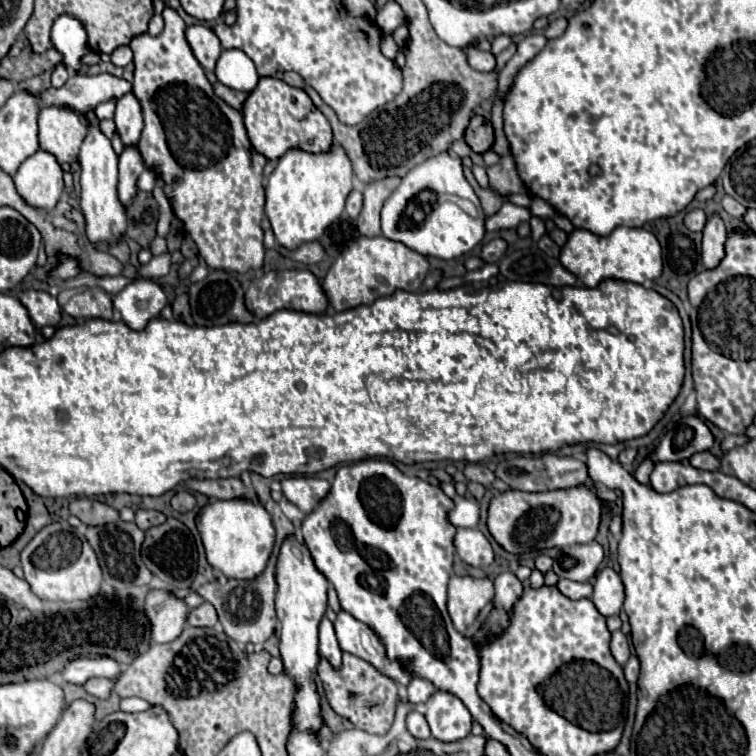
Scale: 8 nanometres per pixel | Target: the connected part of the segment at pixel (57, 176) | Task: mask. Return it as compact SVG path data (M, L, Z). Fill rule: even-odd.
M38 150L14 174L14 184L22 200L40 210L52 210L64 192L62 168L48 152Z

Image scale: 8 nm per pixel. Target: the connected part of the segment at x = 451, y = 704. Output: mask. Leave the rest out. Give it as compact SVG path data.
M438 690L434 696L430 696L426 708L426 720L434 738L454 742L470 734L472 716L458 696Z

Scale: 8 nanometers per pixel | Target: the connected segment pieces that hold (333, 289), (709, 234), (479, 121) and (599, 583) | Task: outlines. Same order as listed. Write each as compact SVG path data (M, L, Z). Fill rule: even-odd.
M384 236L376 238L358 238L352 242L330 266L322 280L322 290L328 298L328 304L342 312L346 308L354 308L358 304L372 304L374 300L382 296L390 296L394 290L406 290L406 292L416 292L426 278L430 266L428 260L414 252L408 250L404 244L386 240Z
M710 214L704 226L702 238L702 262L706 268L714 268L718 260L722 260L724 242L726 242L726 226L720 214Z
M472 116L464 140L474 152L478 154L488 152L494 144L494 130L492 130L490 120L486 120L484 116Z
M602 568L596 574L596 582L594 582L594 594L592 594L592 602L596 604L598 612L602 616L614 616L622 610L624 604L624 584L618 572L614 572L612 568Z

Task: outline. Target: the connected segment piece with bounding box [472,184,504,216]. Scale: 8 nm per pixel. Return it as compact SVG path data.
M472 184L480 204L482 204L482 210L486 216L492 216L498 212L498 208L504 204L504 198L498 196L496 192L490 192L490 188L482 188L480 184Z

